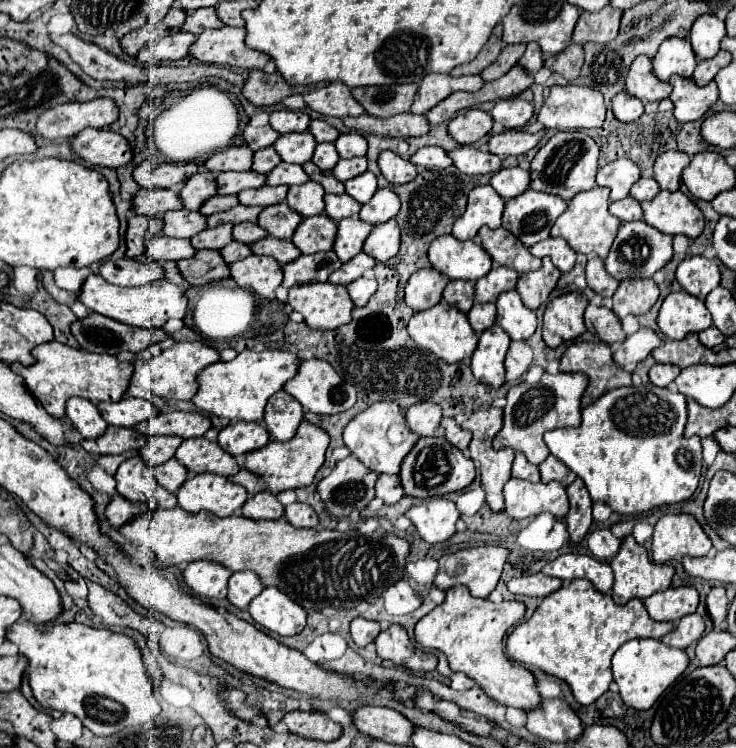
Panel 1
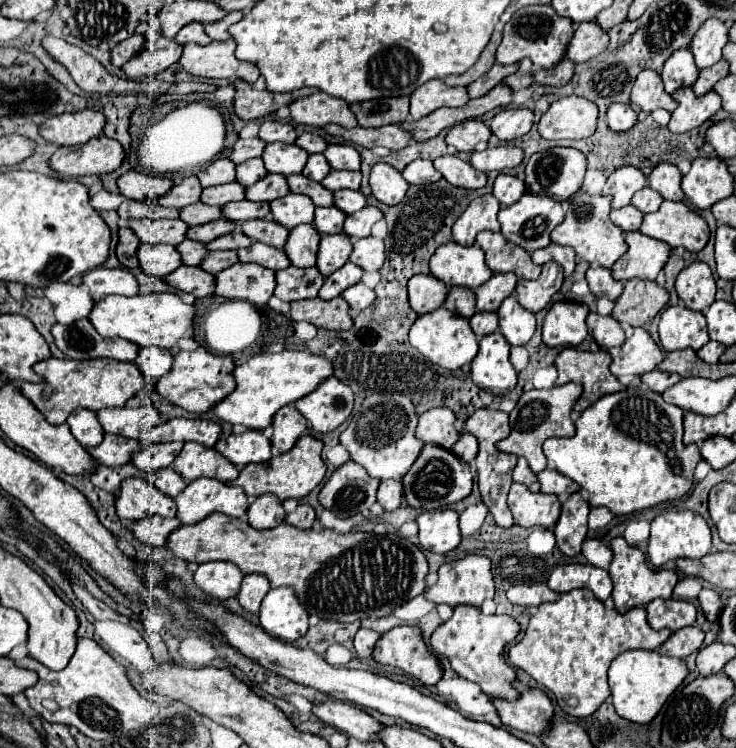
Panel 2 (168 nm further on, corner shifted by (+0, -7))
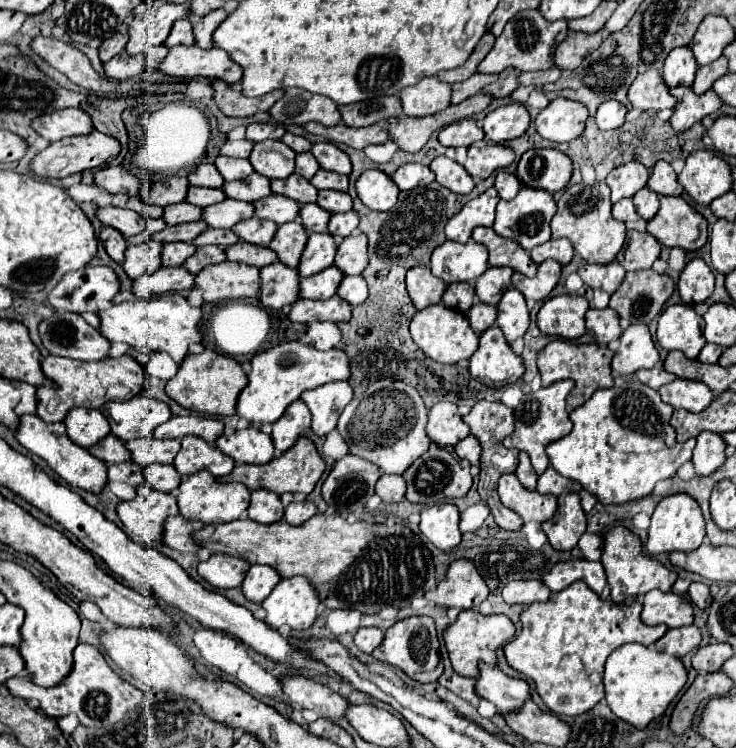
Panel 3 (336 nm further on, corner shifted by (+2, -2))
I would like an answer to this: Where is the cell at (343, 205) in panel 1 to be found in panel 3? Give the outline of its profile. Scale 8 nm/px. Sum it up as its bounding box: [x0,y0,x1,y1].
[298,204,330,234]

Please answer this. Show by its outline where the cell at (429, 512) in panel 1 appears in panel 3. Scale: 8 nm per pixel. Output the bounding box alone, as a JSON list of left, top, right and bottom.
[420,502,462,552]

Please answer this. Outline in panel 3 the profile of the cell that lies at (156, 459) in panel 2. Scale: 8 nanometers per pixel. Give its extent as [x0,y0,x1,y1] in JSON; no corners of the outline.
[124,438,180,466]

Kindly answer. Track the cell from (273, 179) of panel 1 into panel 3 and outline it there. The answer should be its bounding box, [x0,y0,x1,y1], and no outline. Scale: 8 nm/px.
[222,172,272,202]

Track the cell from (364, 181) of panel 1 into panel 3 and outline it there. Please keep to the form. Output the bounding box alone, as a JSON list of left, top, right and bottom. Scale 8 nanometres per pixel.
[316,190,352,214]

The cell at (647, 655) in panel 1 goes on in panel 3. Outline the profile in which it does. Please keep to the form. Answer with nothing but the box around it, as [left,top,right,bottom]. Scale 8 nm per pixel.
[604,644,688,728]

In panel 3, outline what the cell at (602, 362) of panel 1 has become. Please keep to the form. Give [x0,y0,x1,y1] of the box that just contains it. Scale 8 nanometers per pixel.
[538,340,614,408]

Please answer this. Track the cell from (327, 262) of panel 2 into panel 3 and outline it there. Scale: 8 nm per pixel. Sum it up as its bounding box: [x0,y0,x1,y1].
[298,234,338,278]

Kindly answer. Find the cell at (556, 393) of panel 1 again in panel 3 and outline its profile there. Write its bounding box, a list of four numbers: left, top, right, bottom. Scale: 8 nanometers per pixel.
[504,380,574,474]

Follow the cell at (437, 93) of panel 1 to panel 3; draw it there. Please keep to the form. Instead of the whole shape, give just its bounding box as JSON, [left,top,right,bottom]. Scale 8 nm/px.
[400,76,450,116]

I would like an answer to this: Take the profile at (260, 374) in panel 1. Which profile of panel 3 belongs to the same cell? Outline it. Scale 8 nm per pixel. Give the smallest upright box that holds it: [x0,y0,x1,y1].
[236,342,350,422]

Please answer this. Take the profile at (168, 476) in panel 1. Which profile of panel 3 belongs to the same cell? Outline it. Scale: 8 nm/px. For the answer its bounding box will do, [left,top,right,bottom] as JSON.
[144,464,182,492]

